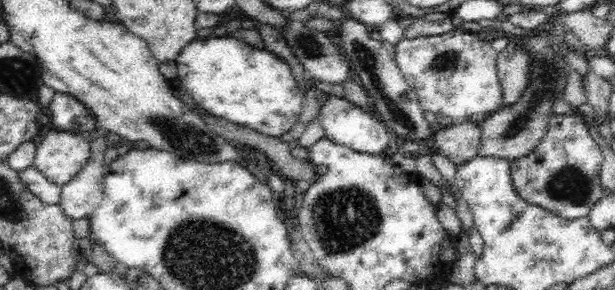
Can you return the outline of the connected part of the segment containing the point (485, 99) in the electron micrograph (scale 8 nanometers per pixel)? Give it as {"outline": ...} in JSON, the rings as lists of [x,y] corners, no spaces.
{"outline":[[[457,27],[445,34],[419,38],[402,36],[395,47],[396,65],[406,83],[414,88],[424,110],[433,112],[437,117],[449,117],[460,122],[479,112],[489,115],[501,109],[503,87],[497,76],[498,53],[491,43],[479,39],[476,32]]]}

